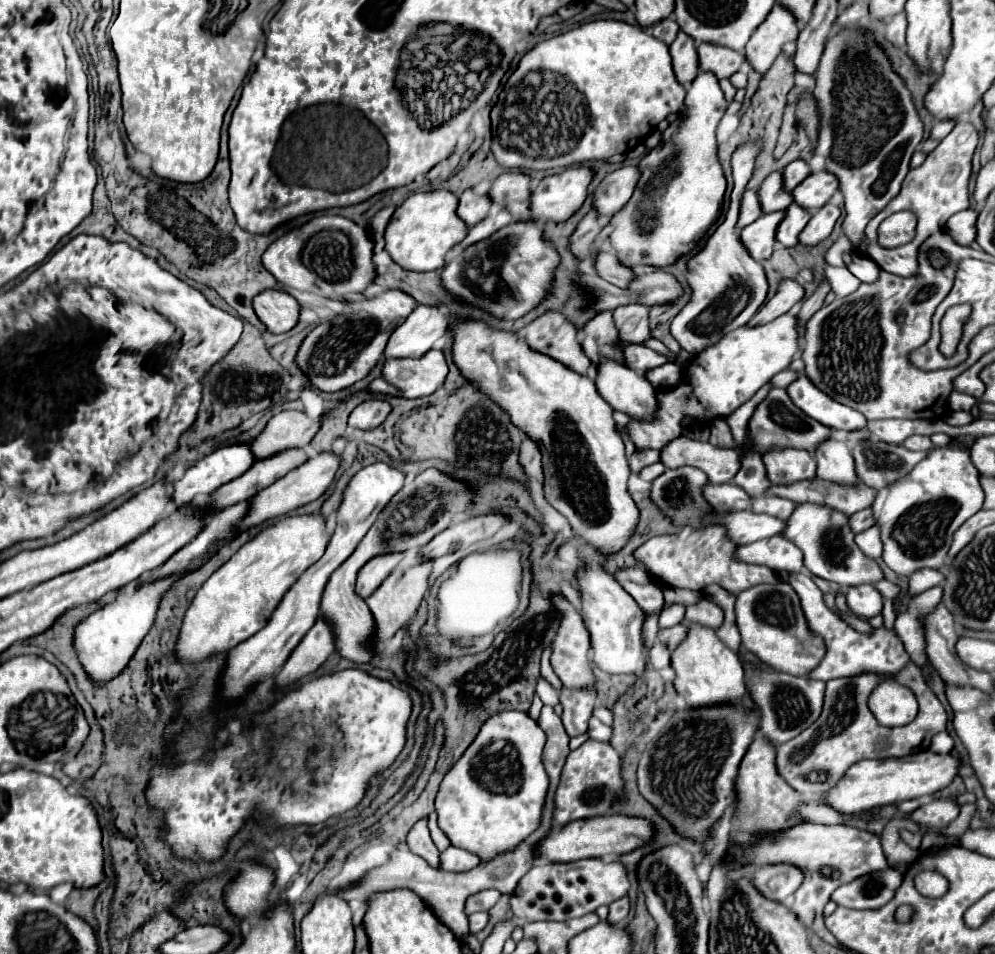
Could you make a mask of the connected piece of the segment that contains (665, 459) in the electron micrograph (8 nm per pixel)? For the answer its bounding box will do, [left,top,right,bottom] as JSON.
[660,436,744,484]

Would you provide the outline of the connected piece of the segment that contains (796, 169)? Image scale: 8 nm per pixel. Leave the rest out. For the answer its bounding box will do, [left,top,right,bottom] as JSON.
[780,160,810,192]

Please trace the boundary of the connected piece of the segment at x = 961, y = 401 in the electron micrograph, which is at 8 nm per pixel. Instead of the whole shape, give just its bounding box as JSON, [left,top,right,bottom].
[948,392,977,411]

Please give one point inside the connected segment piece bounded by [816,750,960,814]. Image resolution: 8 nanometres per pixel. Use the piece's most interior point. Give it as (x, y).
(870, 784)

